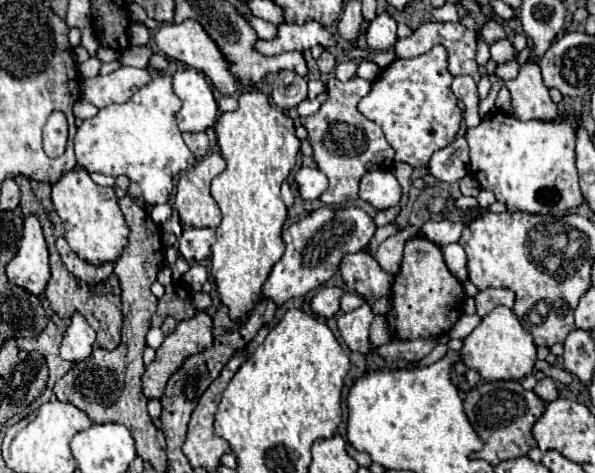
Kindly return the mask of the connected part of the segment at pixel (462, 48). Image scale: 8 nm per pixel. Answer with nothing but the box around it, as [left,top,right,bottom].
[395,21,477,75]

